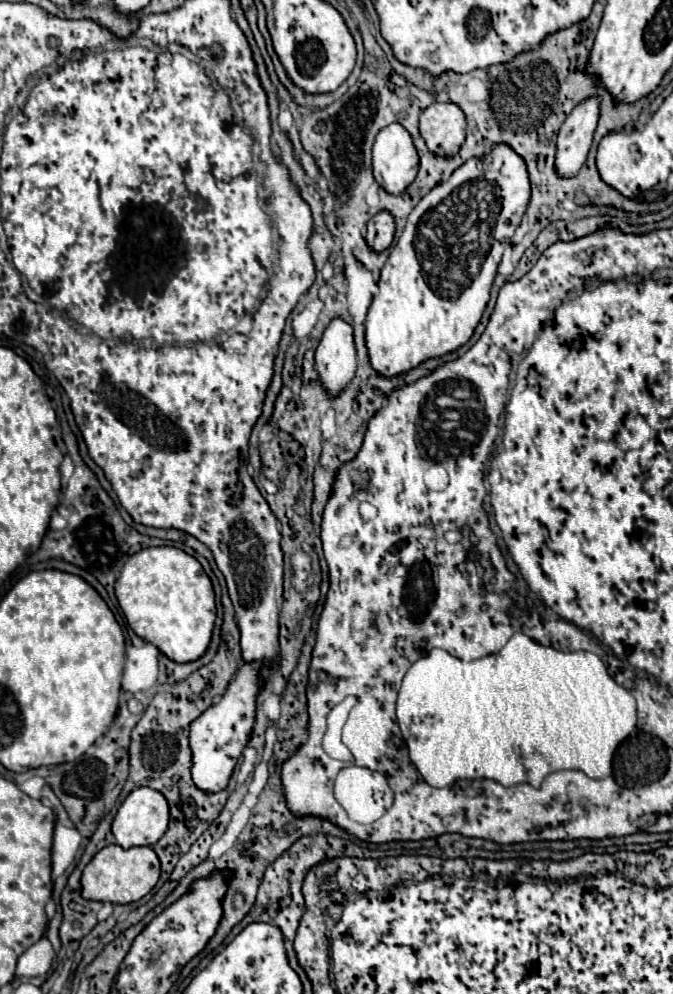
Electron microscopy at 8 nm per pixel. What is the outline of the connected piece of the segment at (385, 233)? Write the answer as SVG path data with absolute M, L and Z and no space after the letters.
M382 210L376 216L372 216L368 222L368 234L366 234L368 246L376 252L388 248L394 238L394 228L396 228L394 216L388 210Z

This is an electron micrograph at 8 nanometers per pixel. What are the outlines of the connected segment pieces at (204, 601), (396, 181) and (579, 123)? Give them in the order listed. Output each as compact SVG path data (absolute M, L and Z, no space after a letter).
M174 546L144 548L130 556L116 580L116 598L130 628L174 662L198 660L212 638L216 596L202 564Z
M392 122L376 134L372 168L376 182L390 194L400 194L412 184L418 174L418 150L402 124Z
M600 96L584 98L568 114L558 134L556 170L562 176L576 176L592 146L592 136L600 116Z

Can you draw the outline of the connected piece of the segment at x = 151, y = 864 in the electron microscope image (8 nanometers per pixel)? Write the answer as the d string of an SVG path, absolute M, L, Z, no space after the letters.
M118 844L102 848L82 872L82 896L88 900L128 904L146 896L160 878L160 860L150 846L134 846L124 850Z

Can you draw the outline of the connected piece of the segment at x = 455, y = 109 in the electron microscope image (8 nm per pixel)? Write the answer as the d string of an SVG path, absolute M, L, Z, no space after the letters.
M434 102L420 114L420 134L438 156L454 156L466 138L466 116L454 102Z

